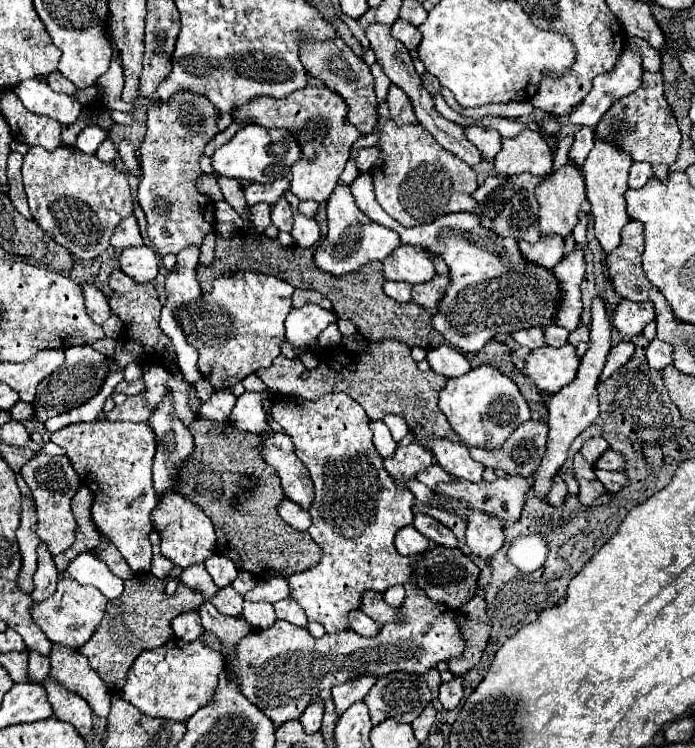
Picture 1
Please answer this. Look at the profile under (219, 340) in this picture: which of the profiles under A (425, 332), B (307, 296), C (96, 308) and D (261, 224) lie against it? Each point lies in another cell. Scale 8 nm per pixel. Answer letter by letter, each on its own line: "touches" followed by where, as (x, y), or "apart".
A: touches (249, 271)
B: touches (291, 297)
C: apart
D: apart

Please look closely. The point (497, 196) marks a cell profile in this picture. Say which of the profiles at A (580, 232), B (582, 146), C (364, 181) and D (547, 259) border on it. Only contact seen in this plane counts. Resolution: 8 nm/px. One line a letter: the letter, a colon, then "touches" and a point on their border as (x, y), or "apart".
A: apart
B: apart
C: touches (492, 230)
D: touches (528, 241)

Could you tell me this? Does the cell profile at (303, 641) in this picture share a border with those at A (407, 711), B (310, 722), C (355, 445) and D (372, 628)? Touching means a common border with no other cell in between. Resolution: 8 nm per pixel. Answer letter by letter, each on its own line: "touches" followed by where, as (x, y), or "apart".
A: touches (401, 671)
B: touches (303, 710)
C: touches (337, 632)
D: touches (365, 636)

